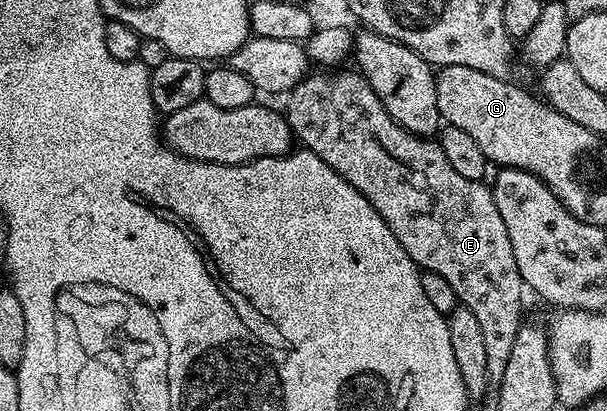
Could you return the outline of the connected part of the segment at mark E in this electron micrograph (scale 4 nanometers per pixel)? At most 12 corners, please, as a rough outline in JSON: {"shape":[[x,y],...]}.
{"shape":[[360,71],[289,89],[294,137],[479,318],[500,385],[521,281],[488,183]]}

